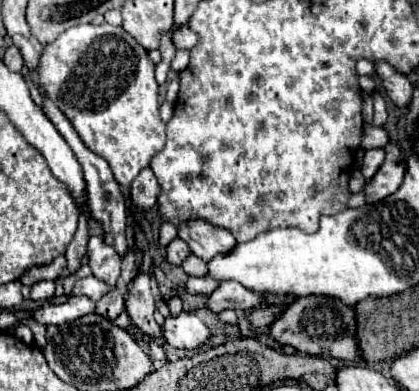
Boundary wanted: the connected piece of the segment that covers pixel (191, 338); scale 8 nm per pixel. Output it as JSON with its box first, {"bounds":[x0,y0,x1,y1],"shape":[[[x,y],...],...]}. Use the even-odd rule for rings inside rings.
{"bounds":[163,312,213,350],"shape":[[[181,312],[179,316],[167,316],[165,326],[163,326],[163,336],[167,344],[173,348],[183,348],[183,350],[195,350],[201,348],[203,344],[211,342],[213,332],[211,328],[193,312],[185,314]]]}

